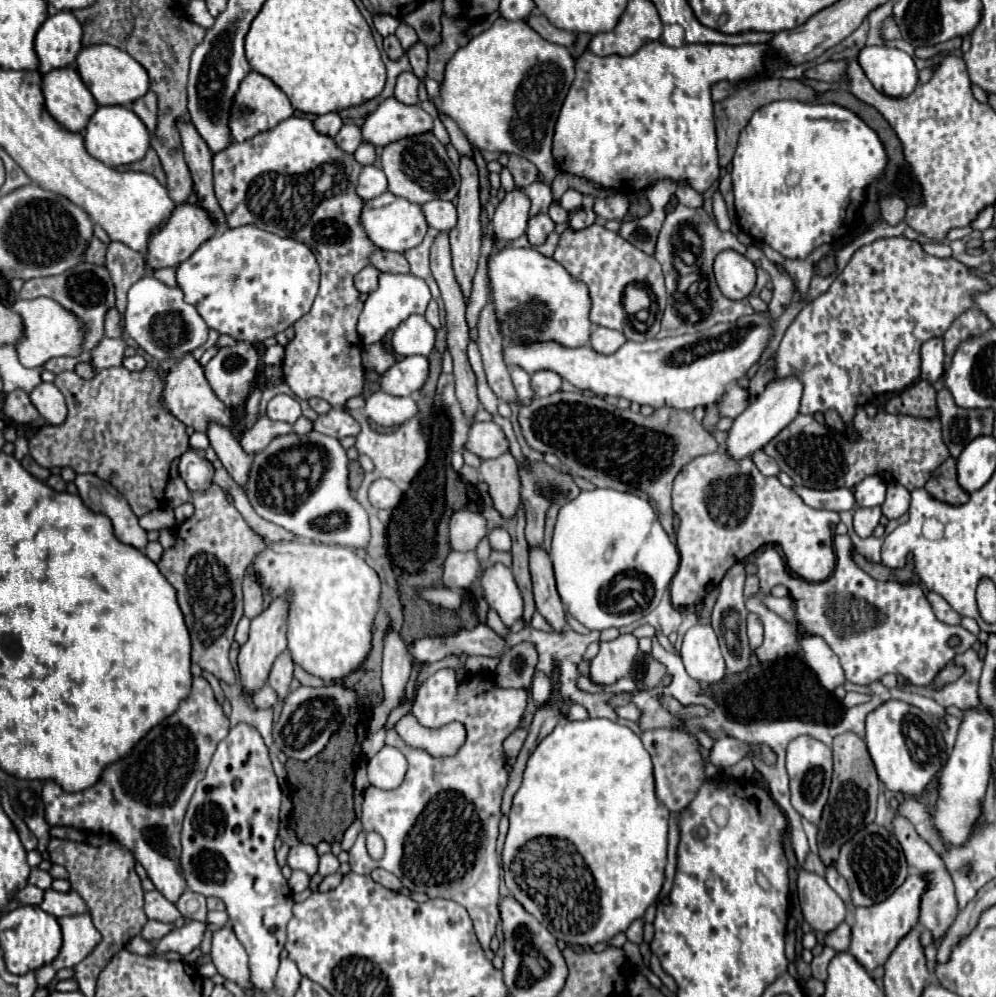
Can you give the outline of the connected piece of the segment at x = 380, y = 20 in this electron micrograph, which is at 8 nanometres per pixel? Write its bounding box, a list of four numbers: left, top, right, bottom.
[373,15,399,37]

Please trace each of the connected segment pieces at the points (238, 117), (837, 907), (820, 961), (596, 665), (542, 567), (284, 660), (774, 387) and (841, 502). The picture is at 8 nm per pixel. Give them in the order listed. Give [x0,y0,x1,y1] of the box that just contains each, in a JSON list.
[[229,71,293,141],[797,871,847,933],[811,947,839,981],[589,633,639,685],[529,547,565,631],[267,651,293,701],[727,375,803,459],[795,487,855,511]]

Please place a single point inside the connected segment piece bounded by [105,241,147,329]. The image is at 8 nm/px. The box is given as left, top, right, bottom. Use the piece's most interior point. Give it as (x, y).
(126, 266)

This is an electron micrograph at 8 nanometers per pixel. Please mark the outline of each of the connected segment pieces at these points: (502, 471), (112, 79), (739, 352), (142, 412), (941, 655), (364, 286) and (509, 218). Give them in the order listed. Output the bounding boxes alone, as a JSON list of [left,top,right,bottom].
[[479,453,519,521],[77,45,149,107],[503,313,773,411],[29,361,189,517],[747,535,977,685],[355,265,381,293],[491,189,531,249]]

